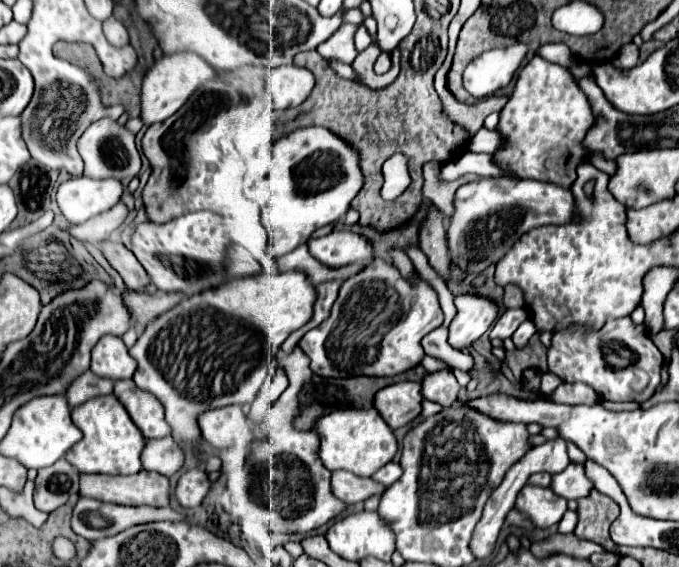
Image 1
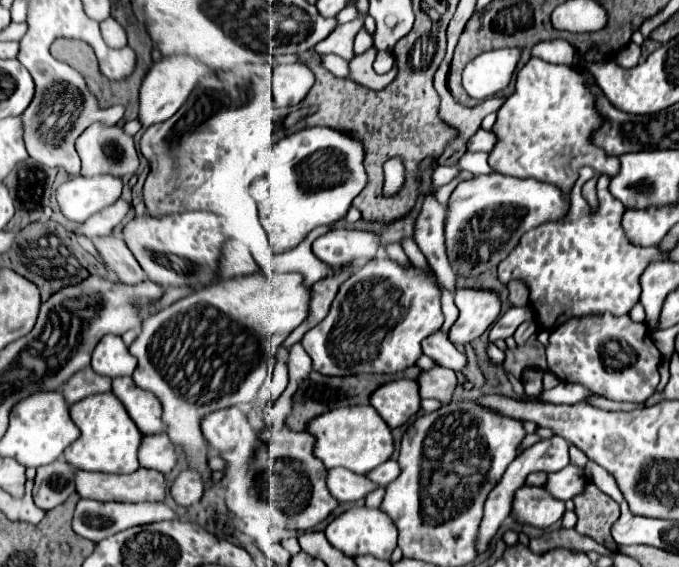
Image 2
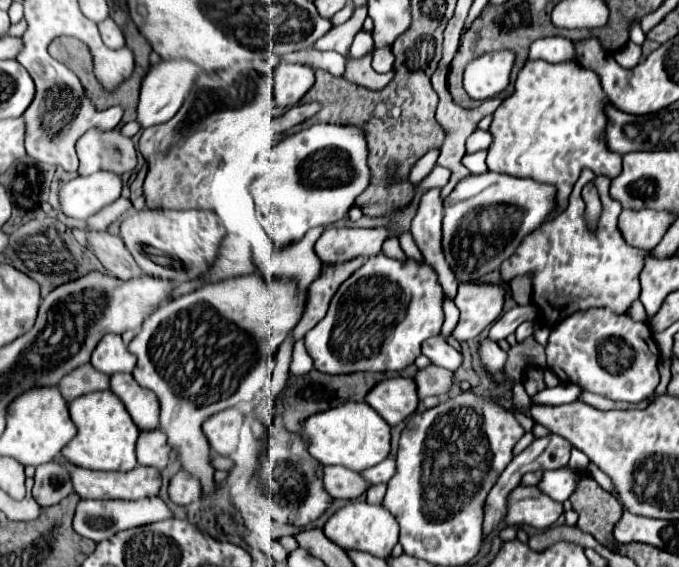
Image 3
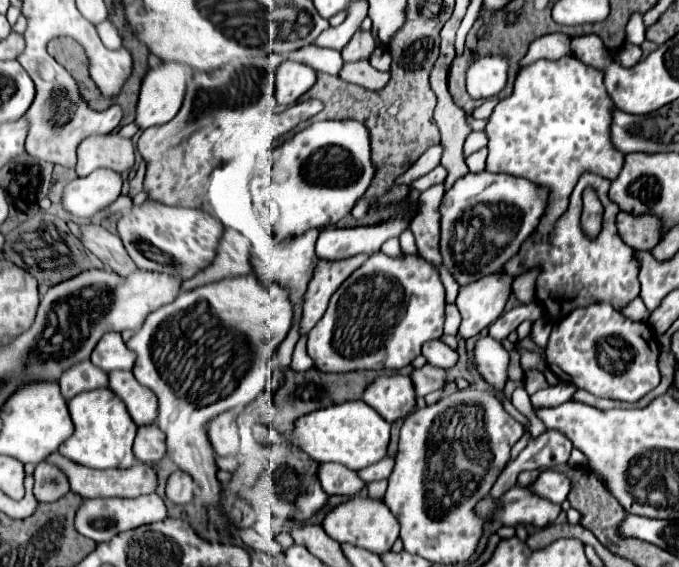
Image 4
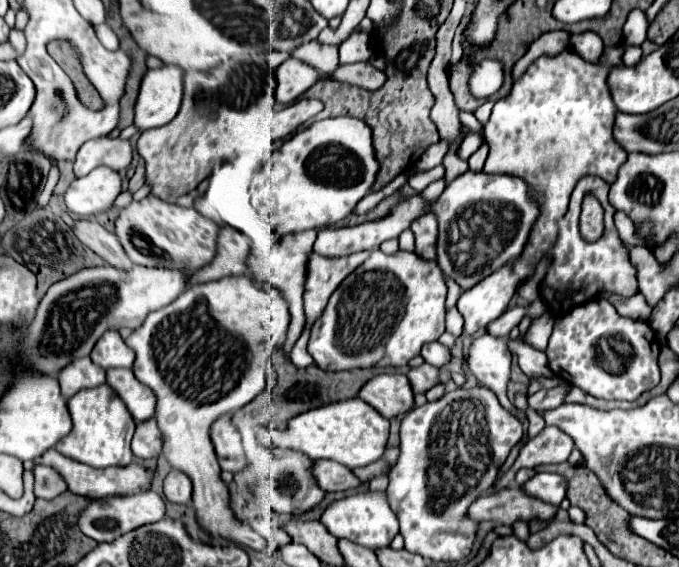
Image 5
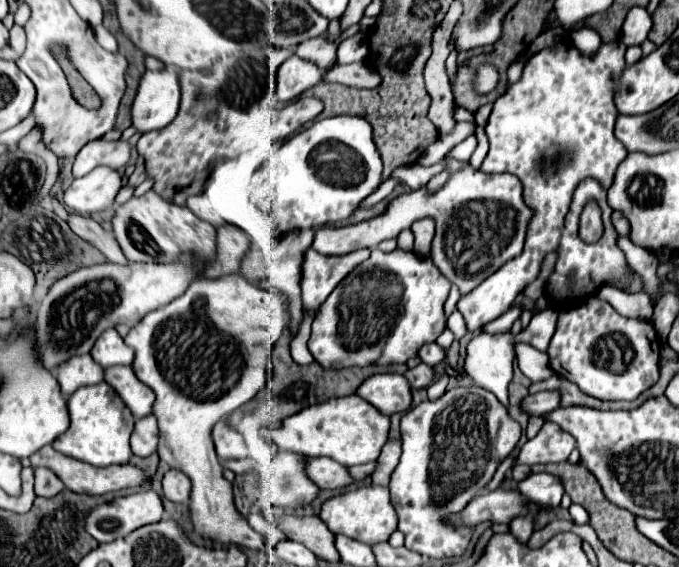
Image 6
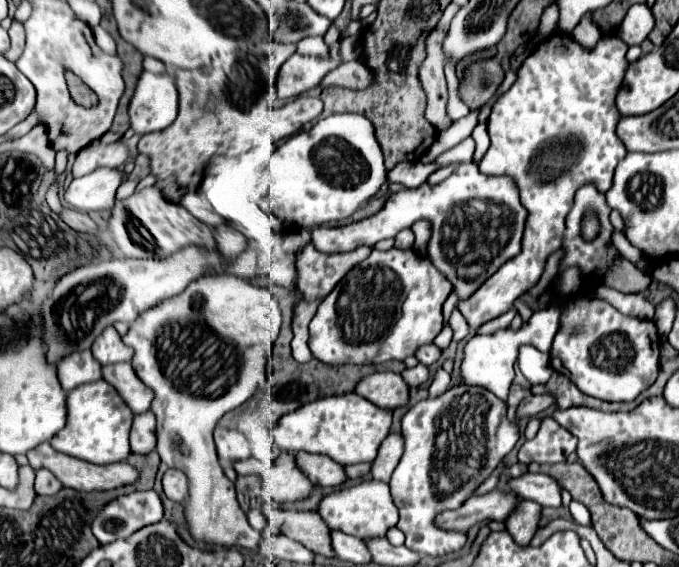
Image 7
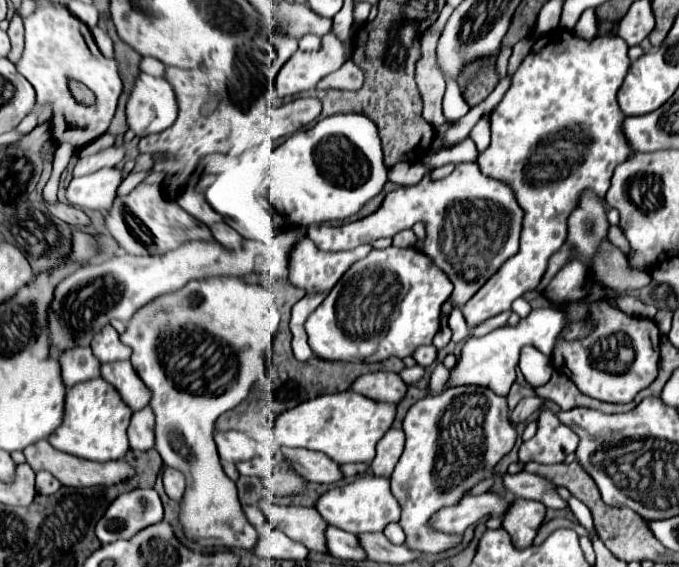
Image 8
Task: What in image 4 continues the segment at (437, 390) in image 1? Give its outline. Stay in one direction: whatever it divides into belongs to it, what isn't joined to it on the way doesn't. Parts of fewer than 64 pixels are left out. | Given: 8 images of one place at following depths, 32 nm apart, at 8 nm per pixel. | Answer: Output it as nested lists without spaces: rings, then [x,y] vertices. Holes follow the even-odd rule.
[[[426,364],[424,368],[414,370],[410,378],[412,378],[412,382],[414,382],[416,396],[420,396],[420,398],[424,398],[424,396],[430,394],[430,392],[444,390],[446,384],[448,384],[448,372],[442,370],[442,368],[430,366],[430,364]]]

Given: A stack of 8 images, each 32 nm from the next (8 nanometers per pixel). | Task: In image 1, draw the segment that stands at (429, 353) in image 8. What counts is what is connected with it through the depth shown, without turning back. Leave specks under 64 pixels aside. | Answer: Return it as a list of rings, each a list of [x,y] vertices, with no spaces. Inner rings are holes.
[[[440,326],[436,330],[432,330],[430,334],[426,334],[422,338],[422,348],[428,356],[440,358],[444,362],[448,362],[452,368],[460,368],[460,370],[474,370],[474,358],[470,358],[466,354],[456,354],[454,348],[448,346],[448,328]]]

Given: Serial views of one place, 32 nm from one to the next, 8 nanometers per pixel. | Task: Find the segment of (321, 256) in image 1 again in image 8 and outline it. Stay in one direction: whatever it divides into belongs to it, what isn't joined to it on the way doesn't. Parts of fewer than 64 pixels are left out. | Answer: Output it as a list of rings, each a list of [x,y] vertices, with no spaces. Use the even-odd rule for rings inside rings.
[[[464,162],[464,164],[458,164],[454,168],[454,172],[450,176],[446,176],[444,180],[432,182],[426,176],[418,186],[402,186],[402,188],[386,194],[382,206],[374,214],[370,214],[362,220],[356,220],[356,222],[350,222],[344,226],[326,226],[326,224],[310,226],[308,238],[318,246],[318,250],[340,252],[340,250],[354,250],[360,244],[372,244],[378,238],[394,238],[400,230],[412,228],[416,222],[424,222],[427,240],[422,251],[431,260],[434,260],[436,266],[450,278],[450,282],[454,284],[454,292],[452,292],[454,306],[462,306],[466,300],[470,300],[482,288],[482,284],[494,272],[498,272],[498,268],[508,258],[518,254],[522,220],[524,220],[524,212],[516,200],[514,190],[510,186],[506,186],[506,182],[502,182],[502,180],[484,176],[476,162]]]

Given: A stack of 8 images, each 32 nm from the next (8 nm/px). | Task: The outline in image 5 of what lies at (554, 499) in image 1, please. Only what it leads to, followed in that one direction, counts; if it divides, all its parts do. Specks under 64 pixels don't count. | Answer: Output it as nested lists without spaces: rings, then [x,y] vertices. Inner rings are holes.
[[[508,488],[500,490],[498,494],[484,494],[482,498],[478,498],[478,502],[474,502],[474,506],[470,506],[470,516],[476,522],[490,520],[506,526],[512,526],[518,520],[548,522],[556,516],[556,512],[558,506],[526,494],[522,488]]]

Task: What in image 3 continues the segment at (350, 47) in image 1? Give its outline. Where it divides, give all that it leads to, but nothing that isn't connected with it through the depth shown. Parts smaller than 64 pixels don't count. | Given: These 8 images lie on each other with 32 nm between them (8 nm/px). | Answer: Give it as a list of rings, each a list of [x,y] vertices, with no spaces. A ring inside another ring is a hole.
[[[356,8],[354,16],[340,24],[340,26],[334,26],[330,30],[330,34],[322,36],[314,48],[320,50],[320,52],[326,52],[326,50],[334,50],[338,54],[342,54],[344,58],[348,58],[348,52],[350,52],[350,46],[352,46],[352,40],[356,36],[356,32],[362,30],[362,24],[364,24],[364,18],[366,18],[366,8]]]

